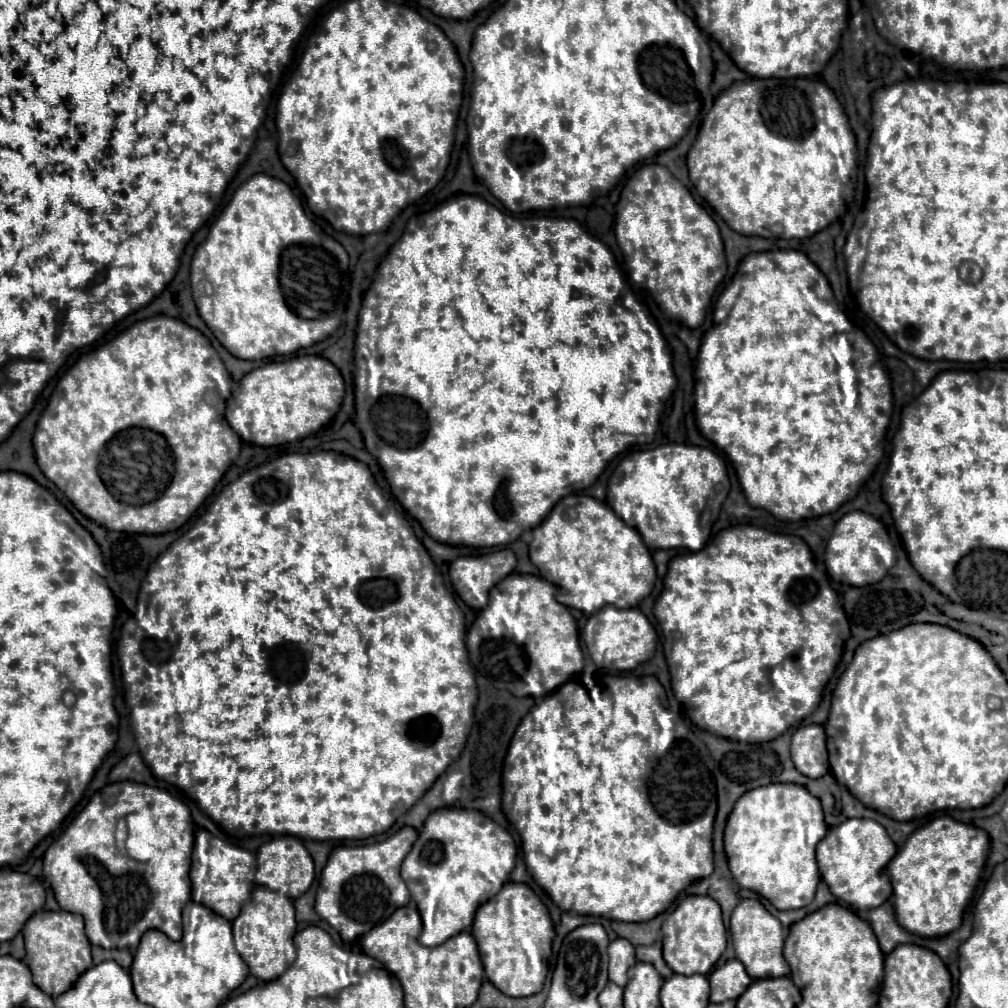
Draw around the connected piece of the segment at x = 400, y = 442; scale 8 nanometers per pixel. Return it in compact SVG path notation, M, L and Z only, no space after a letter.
M472 194L456 195L440 203L430 212L415 215L408 220L404 234L390 248L388 256L384 258L384 264L378 266L376 278L362 300L354 365L356 426L364 436L366 450L382 466L390 482L392 494L434 540L450 546L472 546L472 548L488 548L488 546L514 542L520 536L514 532L536 528L550 514L550 510L560 498L580 490L580 488L568 488L570 484L572 486L582 484L588 488L596 482L596 478L602 474L606 464L616 454L636 444L646 444L646 442L650 444L656 434L662 404L670 398L676 386L676 376L672 380L670 372L672 370L670 350L656 322L652 320L648 310L636 300L626 278L622 278L614 262L614 256L610 254L606 244L590 238L576 220L534 218L534 216L514 218L500 212L496 206L488 204L480 196Z

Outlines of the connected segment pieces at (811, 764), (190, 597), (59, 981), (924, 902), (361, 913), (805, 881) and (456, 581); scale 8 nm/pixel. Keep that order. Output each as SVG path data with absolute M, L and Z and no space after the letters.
M820 724L802 726L792 736L792 762L808 778L822 778L828 766L826 734Z
M289 453L230 482L206 514L151 565L138 594L134 618L151 638L166 640L178 636L173 659L157 667L145 658L134 637L124 638L119 647L124 686L134 692L131 721L140 754L158 778L196 798L200 808L235 838L270 833L292 834L306 840L362 840L382 834L426 794L466 744L478 690L464 642L462 610L444 588L442 576L436 572L430 554L414 536L410 524L382 496L368 466L346 454Z
M64 910L36 912L24 926L22 934L26 942L24 964L30 968L34 984L54 998L70 990L76 980L92 966L90 942L84 934L84 918L78 914L70 914Z
M940 816L916 830L886 866L894 888L894 906L900 926L924 938L946 936L962 924L962 912L980 881L990 850L982 828Z
M404 826L384 842L370 846L340 846L332 850L316 892L316 912L340 934L344 942L366 934L382 924L392 912L408 904L408 888L400 878L400 864L416 842L418 832Z
M768 784L764 788L754 788L736 802L734 810L728 816L728 824L724 830L724 850L730 872L742 888L760 894L778 910L794 910L808 906L814 900L814 892L820 882L816 844L826 836L826 832L828 826L824 822L820 800L812 796L804 786Z
M498 550L484 556L462 556L450 564L450 580L458 596L476 610L488 604L488 592L516 566L512 550Z

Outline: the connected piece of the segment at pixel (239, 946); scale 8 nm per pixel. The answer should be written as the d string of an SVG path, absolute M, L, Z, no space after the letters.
M260 886L252 892L252 898L248 900L248 904L244 904L240 916L230 924L232 924L234 948L250 966L252 976L270 982L276 980L280 974L284 974L286 968L294 962L296 950L292 938L296 934L296 918L294 918L294 904L288 896Z

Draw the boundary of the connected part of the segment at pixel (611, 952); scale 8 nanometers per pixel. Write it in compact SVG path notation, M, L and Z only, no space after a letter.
M618 938L608 946L608 956L610 956L610 966L608 966L610 980L616 982L618 986L626 986L628 970L630 970L630 966L636 964L634 946L628 940Z

